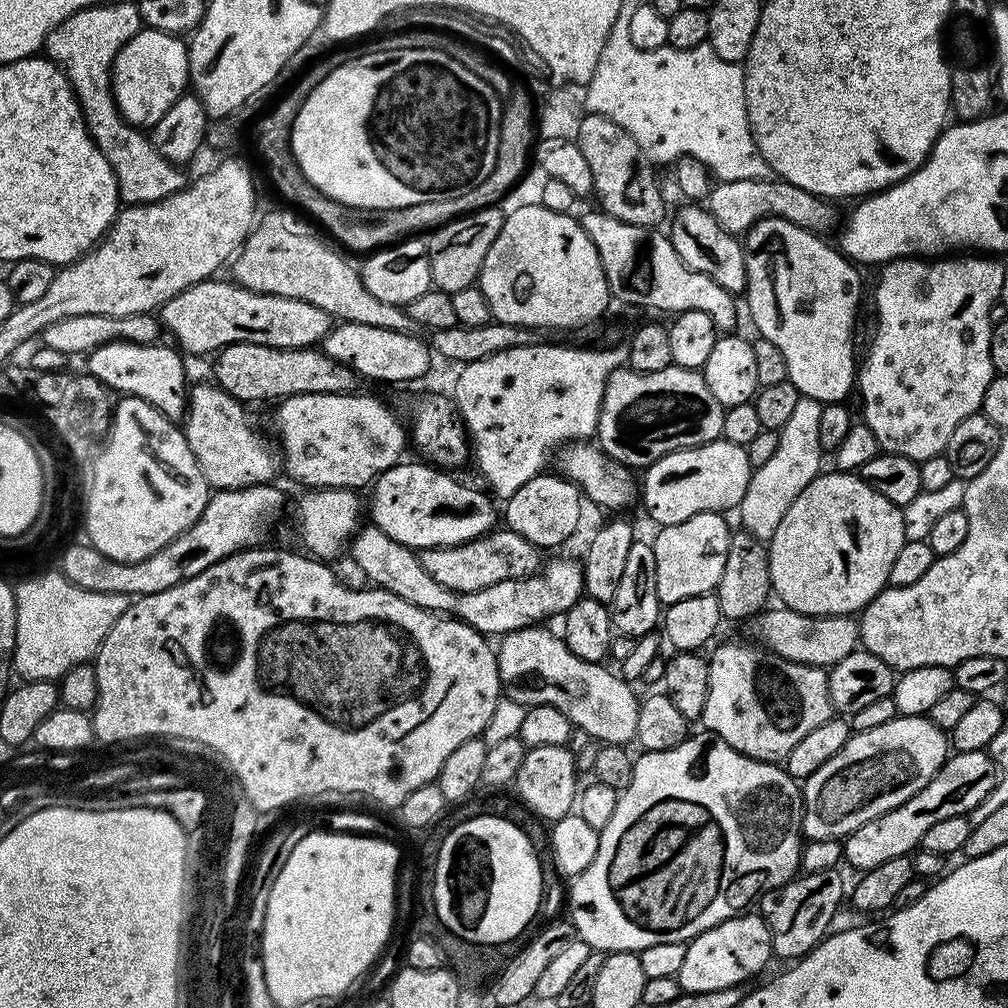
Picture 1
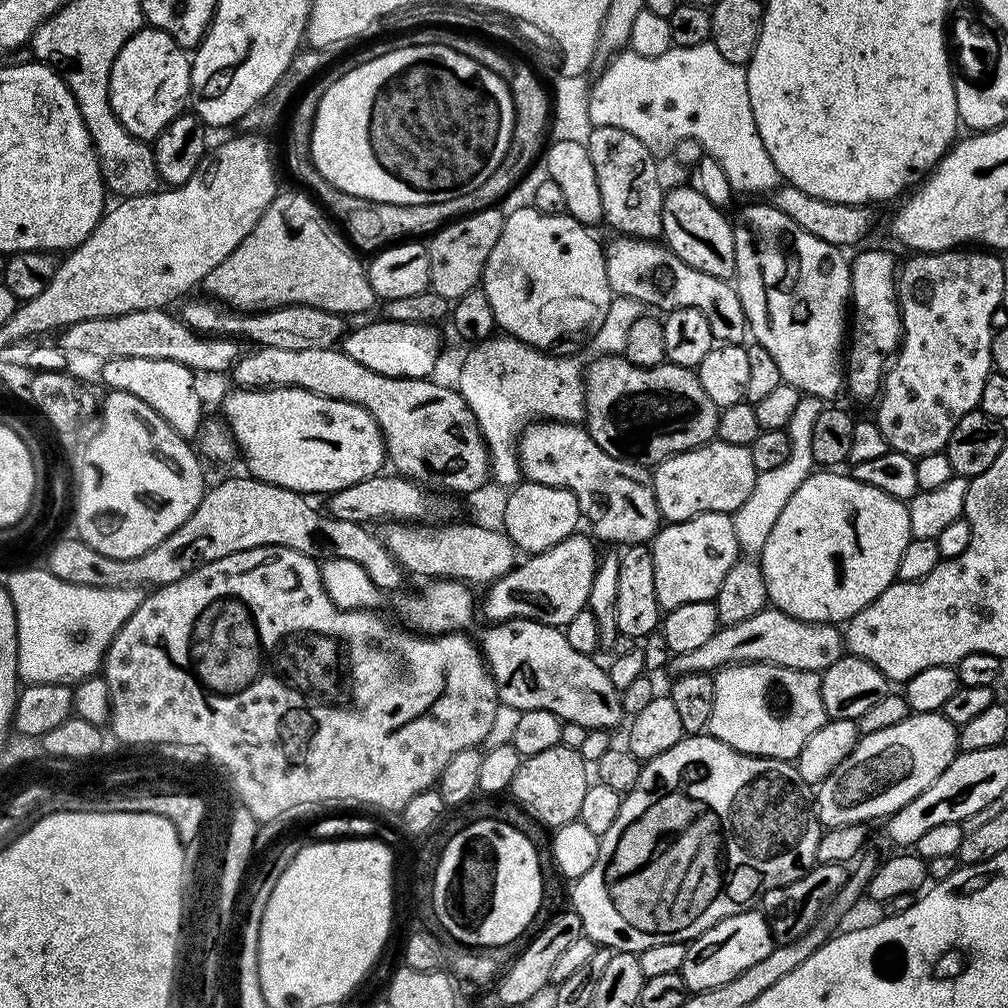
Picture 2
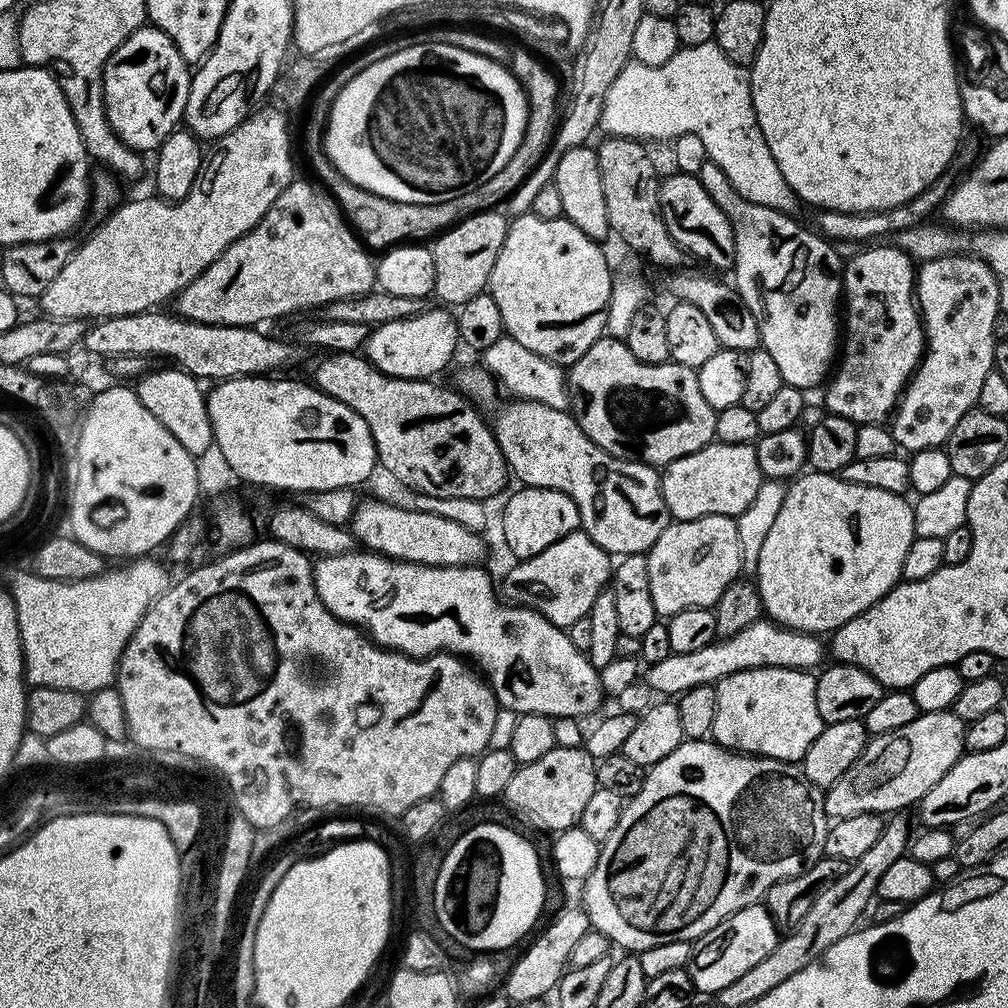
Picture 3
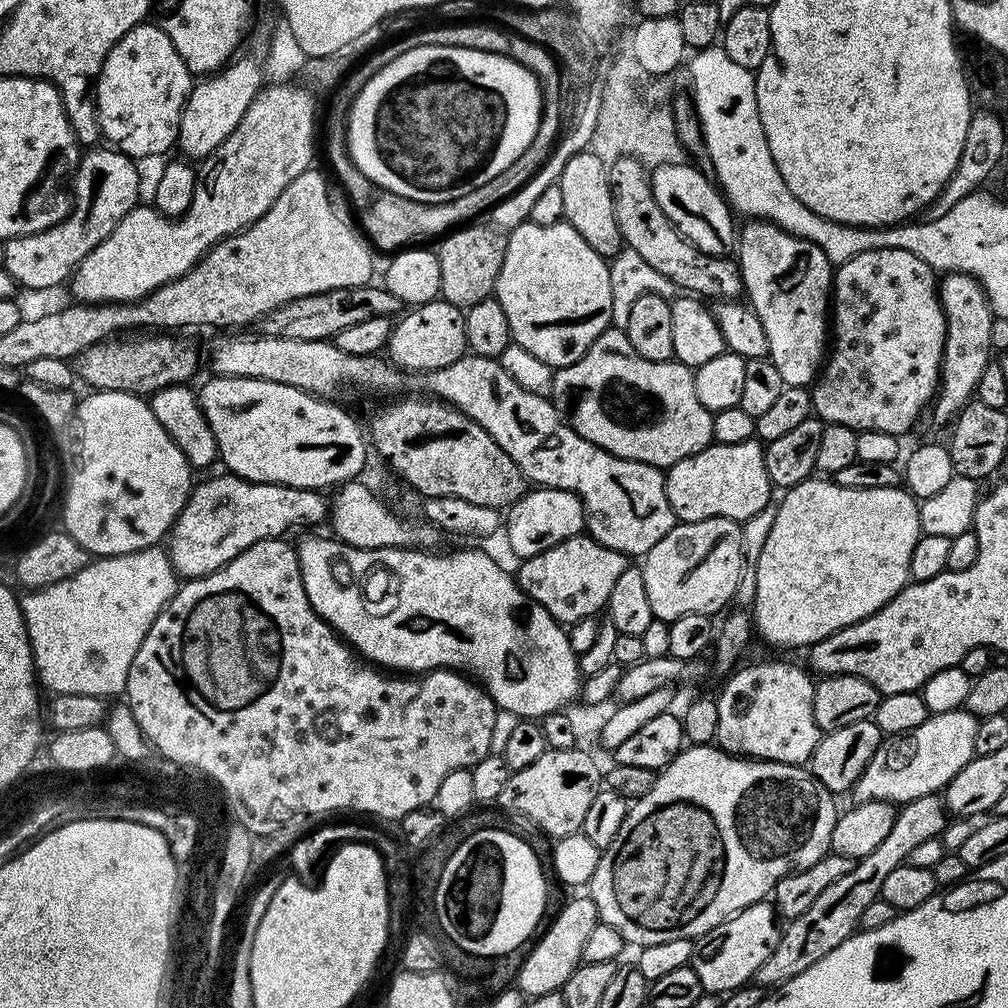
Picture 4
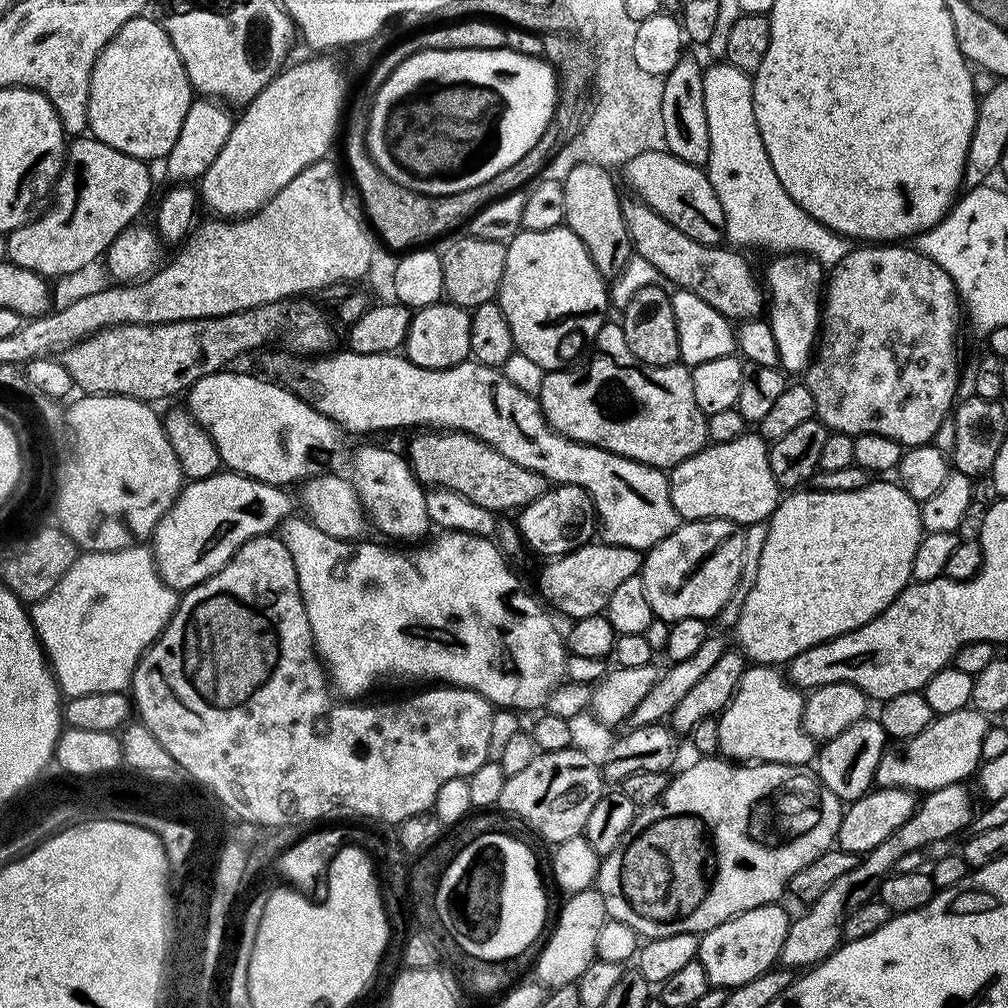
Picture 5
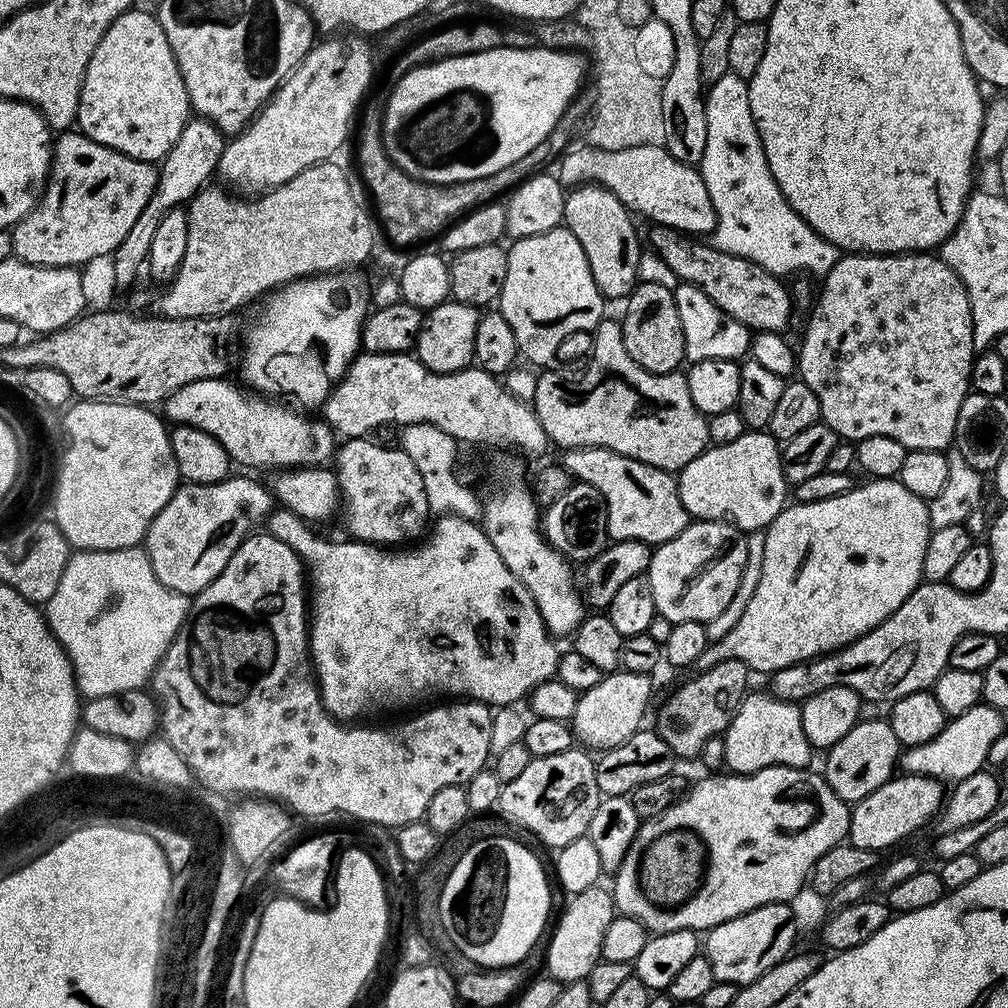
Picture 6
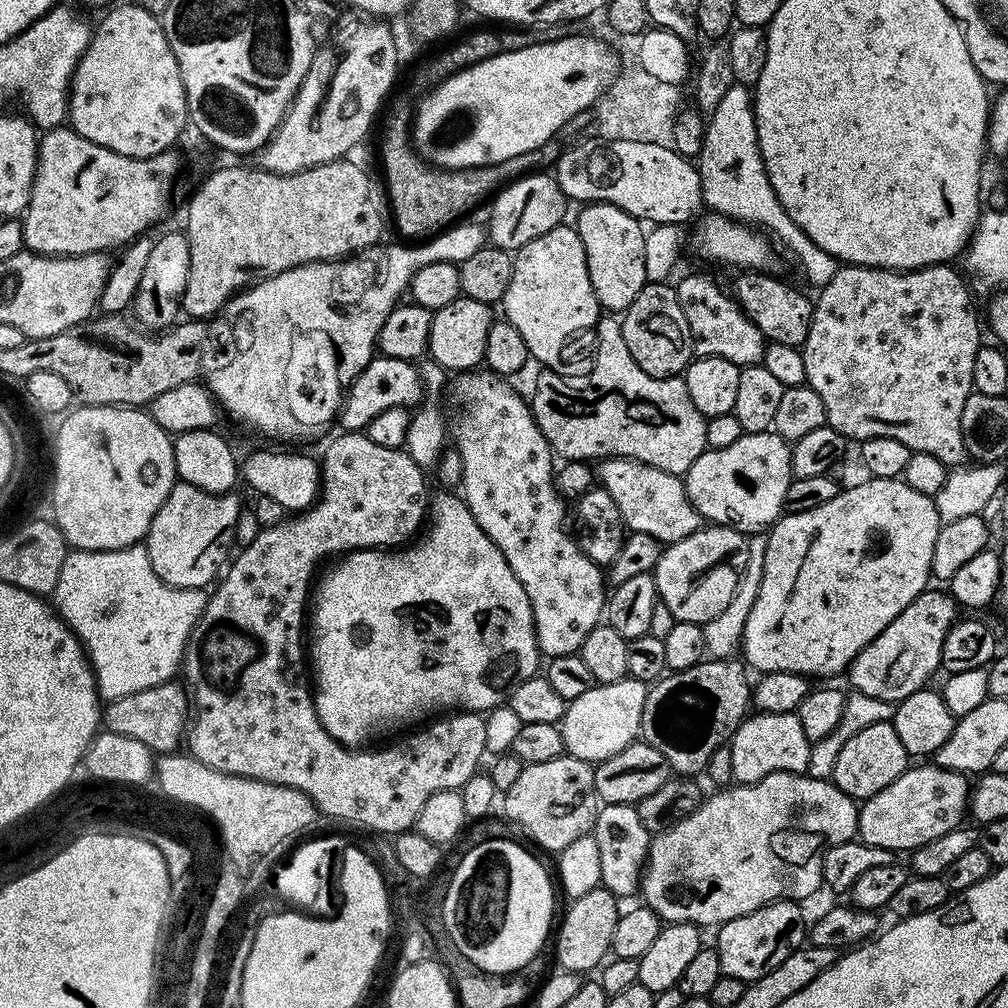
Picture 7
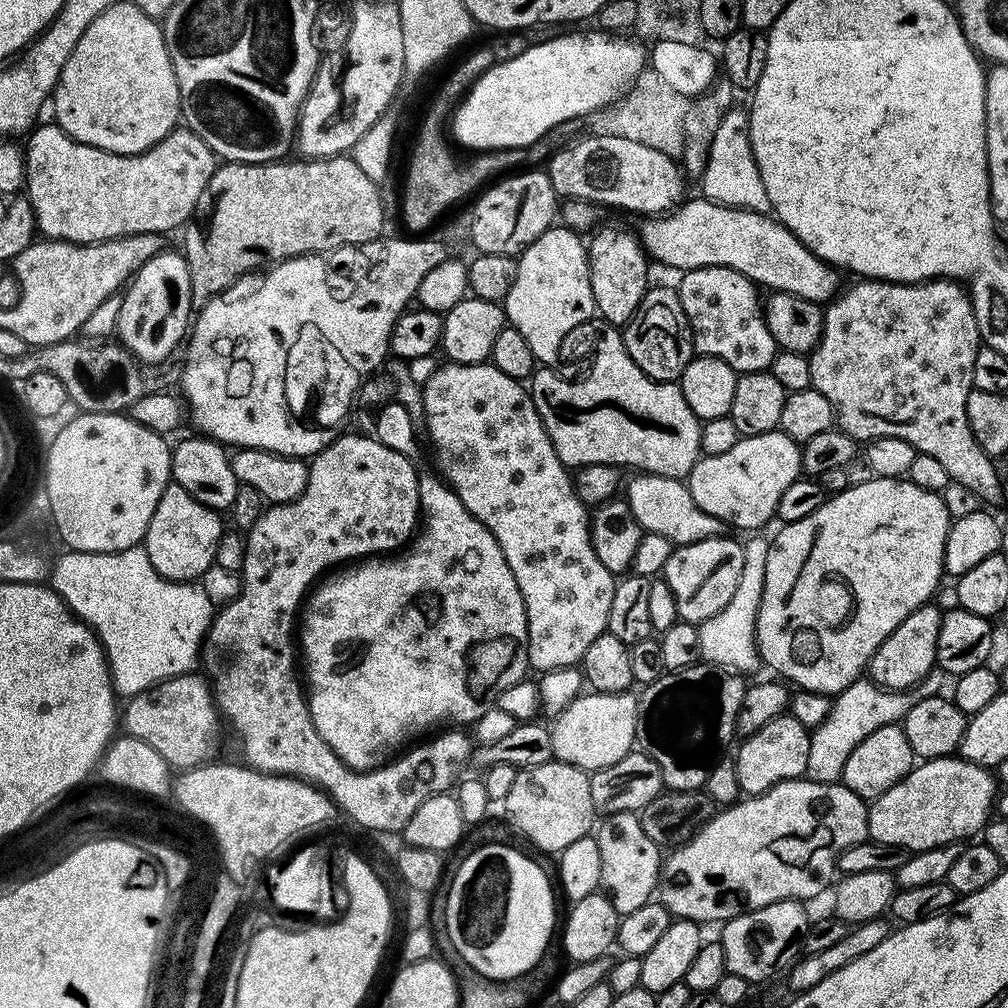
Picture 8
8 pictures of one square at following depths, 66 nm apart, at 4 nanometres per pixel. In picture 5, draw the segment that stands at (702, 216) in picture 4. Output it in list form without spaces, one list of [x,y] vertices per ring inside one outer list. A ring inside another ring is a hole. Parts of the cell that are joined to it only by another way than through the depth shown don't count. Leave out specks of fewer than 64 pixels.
[[[667,150],[638,154],[630,158],[622,167],[622,173],[635,195],[644,200],[655,212],[662,214],[666,222],[678,226],[682,234],[690,234],[694,242],[703,244],[725,243],[724,227],[726,218],[722,210],[722,202],[718,202],[718,194],[708,180],[708,173],[703,167],[696,167],[690,162],[680,161]]]

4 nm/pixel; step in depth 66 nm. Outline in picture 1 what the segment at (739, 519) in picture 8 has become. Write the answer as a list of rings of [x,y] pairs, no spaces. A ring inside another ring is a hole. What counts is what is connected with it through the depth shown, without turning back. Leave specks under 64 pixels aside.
[[[723,438],[697,448],[671,452],[654,461],[643,473],[642,504],[644,500],[644,508],[656,526],[686,522],[686,518],[694,518],[694,514],[703,512],[724,514],[727,508],[739,509],[753,471],[752,463],[748,460],[748,449]]]

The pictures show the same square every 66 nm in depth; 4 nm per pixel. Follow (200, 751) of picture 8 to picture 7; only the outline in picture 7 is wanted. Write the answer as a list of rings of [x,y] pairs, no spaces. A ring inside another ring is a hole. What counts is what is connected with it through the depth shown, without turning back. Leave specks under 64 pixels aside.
[[[169,682],[138,690],[134,694],[107,701],[102,708],[102,724],[107,731],[134,738],[156,754],[172,754],[177,751],[176,743],[179,740],[181,743],[189,720],[190,696],[185,685],[180,682]]]

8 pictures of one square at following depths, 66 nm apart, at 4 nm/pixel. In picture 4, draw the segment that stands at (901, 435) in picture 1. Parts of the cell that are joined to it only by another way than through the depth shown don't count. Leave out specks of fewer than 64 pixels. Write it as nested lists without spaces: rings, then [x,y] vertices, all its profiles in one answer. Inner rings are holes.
[[[965,272],[947,273],[939,281],[938,291],[940,305],[944,307],[944,317],[948,325],[944,339],[944,357],[940,367],[940,386],[936,389],[930,405],[930,416],[932,412],[938,423],[947,425],[955,421],[960,411],[973,399],[979,378],[993,355],[990,330],[994,313],[991,304],[988,303],[984,287]]]

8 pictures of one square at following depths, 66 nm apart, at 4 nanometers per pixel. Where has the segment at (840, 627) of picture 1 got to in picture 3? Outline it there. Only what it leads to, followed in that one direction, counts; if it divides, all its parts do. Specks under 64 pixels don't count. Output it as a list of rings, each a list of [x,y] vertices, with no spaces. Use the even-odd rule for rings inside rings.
[[[762,618],[746,626],[738,634],[713,640],[712,643],[702,646],[702,650],[694,650],[690,654],[673,652],[672,655],[662,658],[662,662],[647,665],[648,684],[656,692],[665,692],[668,695],[665,697],[679,698],[683,692],[694,686],[707,684],[715,686],[722,678],[730,674],[738,674],[742,670],[755,668],[816,670],[826,660],[826,644],[825,641],[823,644],[820,640],[823,639],[819,635],[795,632],[792,628],[783,628],[778,623]]]

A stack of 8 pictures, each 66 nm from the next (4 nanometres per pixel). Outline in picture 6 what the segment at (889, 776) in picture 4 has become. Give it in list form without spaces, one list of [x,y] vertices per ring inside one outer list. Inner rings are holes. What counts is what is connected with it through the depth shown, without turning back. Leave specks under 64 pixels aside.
[[[983,702],[975,704],[966,714],[951,717],[930,742],[922,746],[904,748],[898,761],[905,773],[913,776],[933,776],[941,782],[955,782],[970,778],[970,774],[981,771],[988,764],[990,746],[1006,732],[1001,709],[992,708]]]

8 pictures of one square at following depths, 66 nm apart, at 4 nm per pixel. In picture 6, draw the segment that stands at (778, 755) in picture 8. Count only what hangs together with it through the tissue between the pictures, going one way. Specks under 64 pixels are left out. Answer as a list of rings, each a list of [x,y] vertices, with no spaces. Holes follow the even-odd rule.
[[[768,690],[749,691],[722,735],[726,746],[724,768],[732,774],[749,776],[751,772],[774,766],[808,768],[814,755],[813,746],[806,738],[806,730],[802,730],[800,704],[779,700]]]

